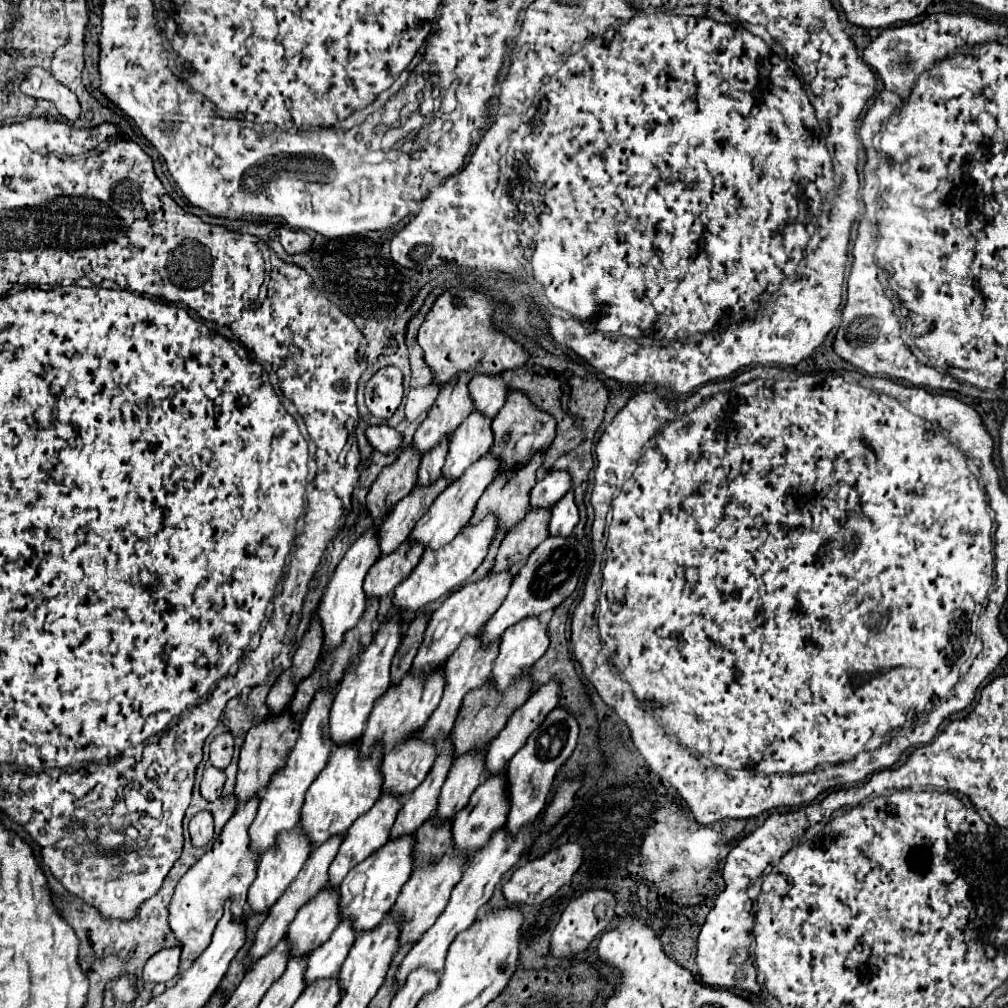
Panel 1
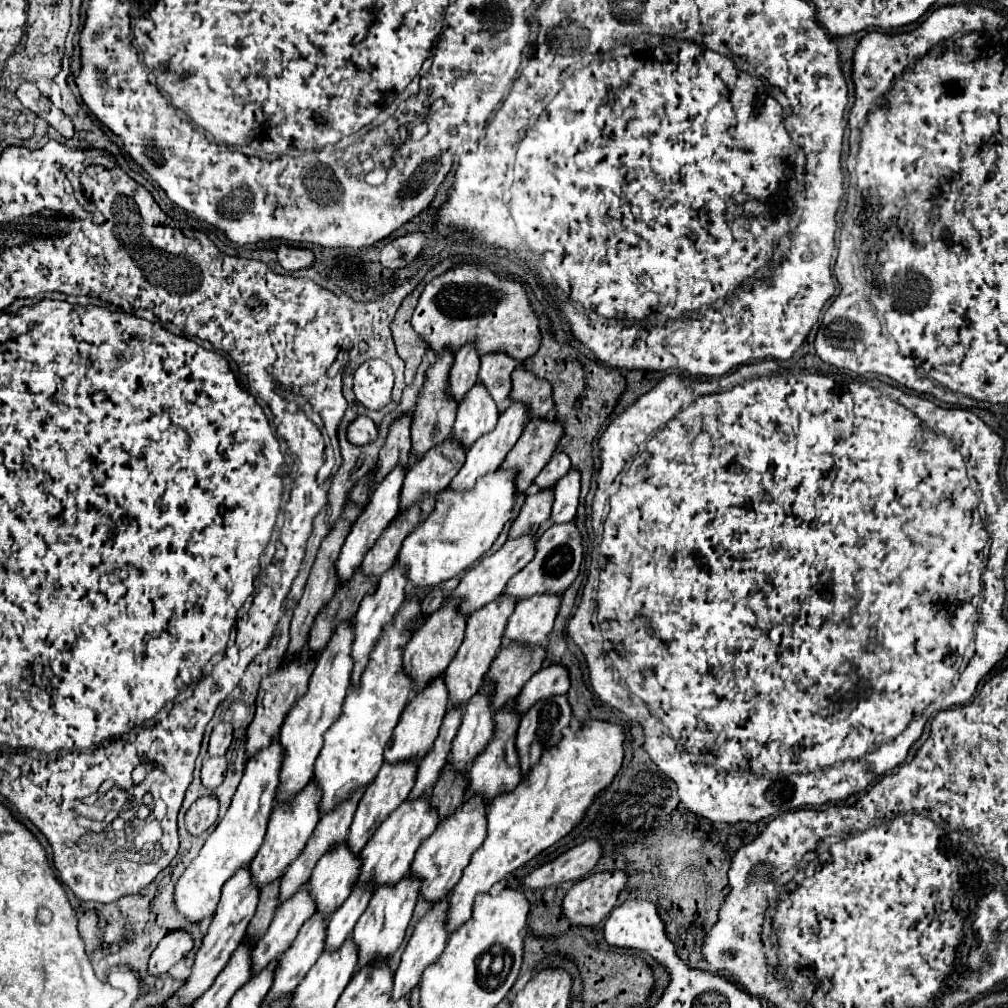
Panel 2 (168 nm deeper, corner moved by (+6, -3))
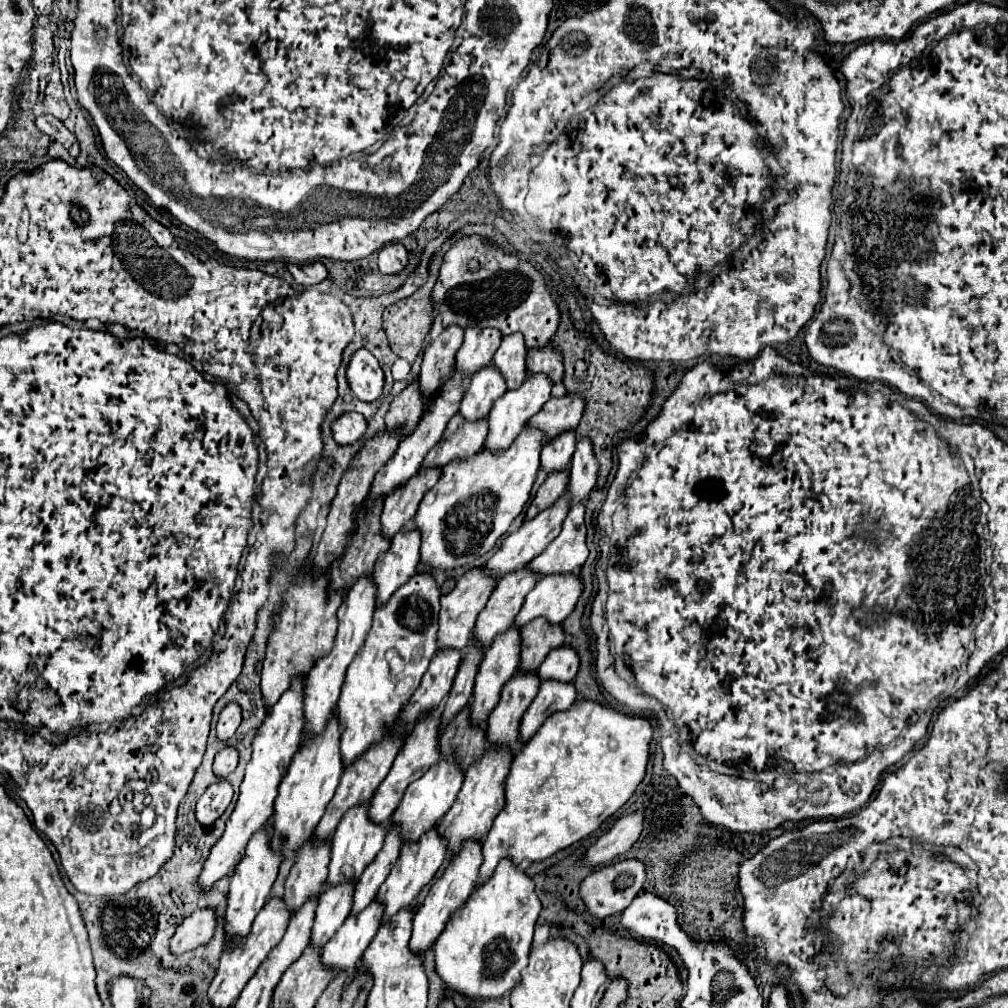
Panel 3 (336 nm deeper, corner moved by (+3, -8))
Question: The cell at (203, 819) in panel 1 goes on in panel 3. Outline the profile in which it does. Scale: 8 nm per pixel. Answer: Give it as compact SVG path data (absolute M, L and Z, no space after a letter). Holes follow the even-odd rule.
M229 782L211 784L197 802L195 818L201 822L201 826L213 826L213 822L231 804L231 798L233 798L233 788Z

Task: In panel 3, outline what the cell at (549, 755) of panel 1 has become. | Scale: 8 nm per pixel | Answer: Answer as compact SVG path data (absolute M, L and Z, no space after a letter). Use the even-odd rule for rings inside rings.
M553 680L541 682L537 698L531 702L531 706L527 708L527 712L521 718L521 728L519 728L521 744L525 744L527 738L533 738L533 734L543 726L543 722L545 722L545 718L549 718L549 714L569 710L573 706L573 702L577 702L573 684L553 682Z

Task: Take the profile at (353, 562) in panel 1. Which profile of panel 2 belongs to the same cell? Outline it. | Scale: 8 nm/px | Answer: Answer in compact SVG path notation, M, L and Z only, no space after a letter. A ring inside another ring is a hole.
M396 465L378 485L376 489L370 493L370 501L364 509L364 513L358 517L358 521L352 525L352 531L348 533L346 541L344 541L344 547L340 551L340 557L336 561L336 571L338 571L338 579L340 581L346 581L352 577L354 569L362 563L362 557L368 553L368 549L374 545L374 539L380 537L382 529L386 529L386 525L392 521L392 517L396 517L396 513L400 511L400 489L402 489L402 481L404 481L404 475L408 473L406 467L400 467Z

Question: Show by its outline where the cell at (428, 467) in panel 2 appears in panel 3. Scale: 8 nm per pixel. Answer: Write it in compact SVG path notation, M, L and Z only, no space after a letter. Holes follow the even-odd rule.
M455 414L449 420L449 426L447 426L443 438L425 456L421 470L443 468L449 462L467 460L483 448L485 438L487 438L487 420L467 422L461 414Z

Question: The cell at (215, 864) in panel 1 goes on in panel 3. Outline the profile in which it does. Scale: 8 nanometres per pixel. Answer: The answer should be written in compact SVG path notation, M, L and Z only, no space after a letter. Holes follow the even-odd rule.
M295 680L291 688L279 698L279 702L271 708L265 722L261 724L255 740L253 740L253 756L247 764L245 778L241 782L241 792L235 804L233 814L227 820L223 836L217 840L217 844L209 850L209 856L205 860L205 866L201 874L197 876L197 884L201 892L209 892L213 884L221 878L231 876L235 866L241 862L241 856L245 856L245 846L255 830L263 830L263 826L273 816L273 800L277 798L277 788L281 784L281 778L285 776L285 770L289 768L289 762L293 760L295 750L299 750L301 734L303 734L303 680Z

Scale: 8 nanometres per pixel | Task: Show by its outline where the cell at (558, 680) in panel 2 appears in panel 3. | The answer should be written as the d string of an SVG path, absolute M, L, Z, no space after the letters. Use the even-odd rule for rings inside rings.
M563 644L559 650L547 654L543 664L537 668L537 676L541 682L557 680L557 682L573 682L579 668L579 658L573 648Z

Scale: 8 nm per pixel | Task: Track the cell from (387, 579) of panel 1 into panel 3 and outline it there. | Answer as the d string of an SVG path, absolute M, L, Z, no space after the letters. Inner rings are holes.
M421 470L405 486L385 498L381 514L381 532L385 534L385 538L391 540L397 530L403 530L403 526L411 526L421 498L435 486L439 476L441 470Z

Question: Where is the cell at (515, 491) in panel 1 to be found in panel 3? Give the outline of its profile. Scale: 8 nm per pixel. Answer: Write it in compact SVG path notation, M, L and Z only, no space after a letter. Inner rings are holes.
M565 394L563 398L549 400L541 412L537 412L527 426L537 428L545 434L545 442L561 436L563 432L575 430L583 414L583 398Z

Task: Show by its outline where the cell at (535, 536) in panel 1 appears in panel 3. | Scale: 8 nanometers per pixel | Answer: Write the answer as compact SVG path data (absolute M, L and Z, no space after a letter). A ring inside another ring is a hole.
M553 472L547 476L547 480L539 486L533 502L529 504L527 512L525 512L525 522L527 520L533 520L541 510L549 508L561 494L563 494L563 488L567 486L569 482L569 472Z

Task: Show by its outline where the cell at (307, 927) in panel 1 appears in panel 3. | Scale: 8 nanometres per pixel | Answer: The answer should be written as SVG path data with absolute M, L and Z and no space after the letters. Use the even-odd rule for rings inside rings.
M367 804L349 810L349 814L345 814L345 818L341 820L341 826L337 826L337 830L331 838L331 862L329 862L327 884L339 886L339 884L345 884L345 882L359 880L365 866L369 866L369 862L373 862L373 858L379 854L379 850L385 842L385 834L387 832L385 832L383 826L373 824L367 818Z

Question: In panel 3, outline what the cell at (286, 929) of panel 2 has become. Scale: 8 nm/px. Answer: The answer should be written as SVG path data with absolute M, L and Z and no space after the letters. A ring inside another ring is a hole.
M311 840L299 848L297 862L285 882L283 902L291 914L295 914L307 900L321 894L327 878L329 842L325 846L313 846Z

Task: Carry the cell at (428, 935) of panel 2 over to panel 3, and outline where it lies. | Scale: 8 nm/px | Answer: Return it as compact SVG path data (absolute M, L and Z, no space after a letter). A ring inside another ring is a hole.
M465 842L463 850L457 854L457 858L451 860L451 864L445 868L443 876L431 886L423 906L419 908L419 912L413 918L413 936L409 942L409 948L413 954L423 954L425 950L429 950L433 946L433 942L437 942L437 938L445 930L451 914L465 904L465 900L471 896L473 888L477 886L479 866L481 866L481 844Z

